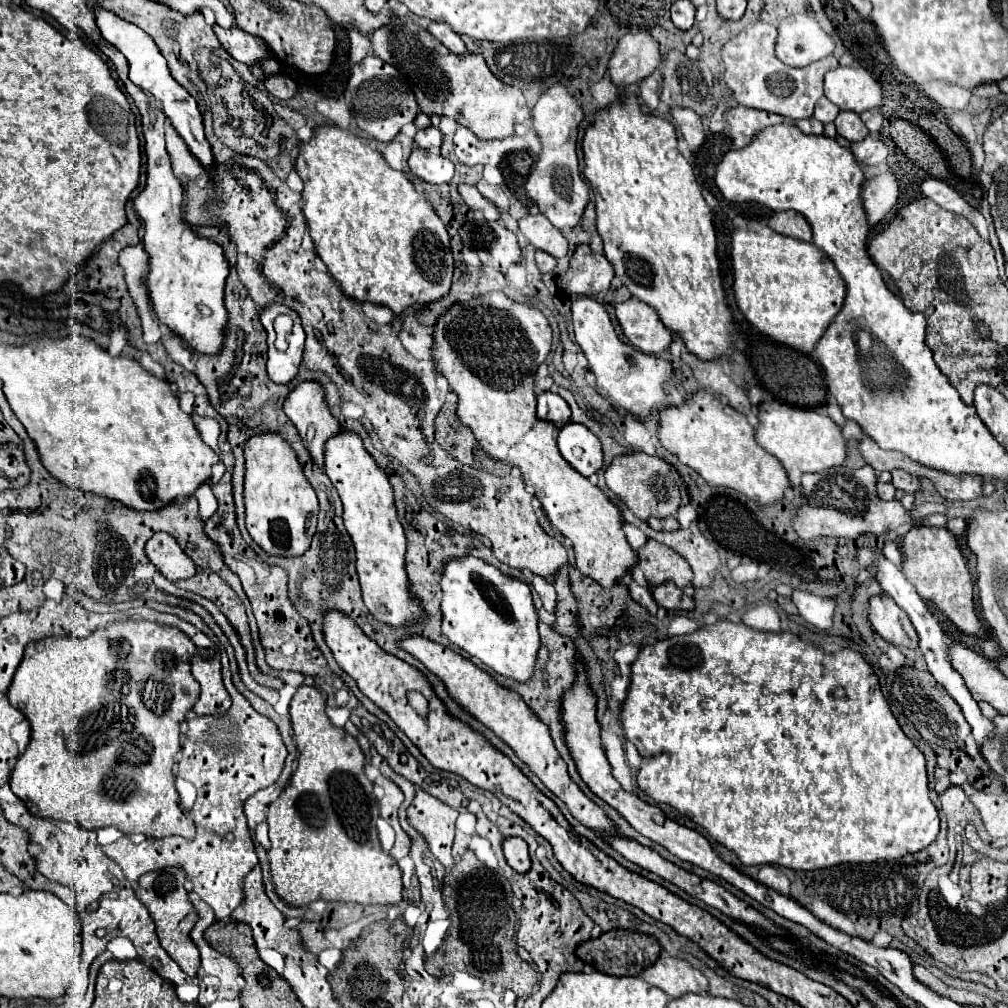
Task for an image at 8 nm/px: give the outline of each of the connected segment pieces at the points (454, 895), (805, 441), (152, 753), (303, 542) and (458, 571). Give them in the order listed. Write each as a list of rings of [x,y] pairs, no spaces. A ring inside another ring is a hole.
[[[466,851],[458,863],[446,871],[444,903],[450,909],[452,925],[442,943],[442,951],[426,957],[426,971],[434,977],[466,971],[494,985],[502,985],[504,989],[512,989],[518,997],[530,995],[538,977],[534,965],[518,955],[514,943],[516,915],[512,911],[512,893],[502,887],[496,873],[484,867],[472,851]]]
[[[762,401],[758,405],[756,441],[768,453],[776,455],[788,471],[800,469],[802,473],[816,473],[842,465],[846,459],[846,441],[840,427],[830,417],[816,411],[790,407],[778,401]]]
[[[130,619],[128,621],[122,621],[122,623],[108,625],[104,629],[96,629],[92,635],[82,637],[82,639],[80,637],[74,637],[74,635],[68,635],[68,637],[46,637],[46,639],[40,639],[40,641],[34,641],[34,643],[26,645],[24,659],[22,659],[20,667],[16,669],[14,679],[12,679],[12,685],[10,685],[10,703],[16,709],[20,709],[26,715],[26,719],[30,721],[32,737],[30,737],[30,743],[28,743],[26,751],[16,761],[16,767],[14,767],[12,775],[10,775],[10,787],[24,801],[24,805],[28,807],[28,811],[32,815],[36,815],[36,817],[76,823],[76,825],[80,825],[84,829],[100,829],[100,827],[114,825],[114,827],[118,827],[126,835],[132,835],[132,833],[142,833],[142,835],[148,835],[148,837],[182,835],[186,839],[192,839],[194,833],[196,833],[196,827],[194,827],[194,821],[190,819],[190,815],[184,813],[182,807],[178,805],[180,797],[178,797],[178,791],[174,787],[172,767],[174,767],[174,755],[180,751],[180,725],[182,725],[186,713],[198,701],[198,693],[200,693],[200,687],[198,687],[198,683],[196,683],[196,679],[192,677],[192,671],[190,671],[190,657],[194,657],[194,651],[198,651],[198,647],[194,647],[194,643],[190,643],[190,637],[188,635],[182,635],[182,631],[178,631],[176,627],[166,627],[166,625],[158,625],[158,623],[150,623],[150,621],[130,621]],[[114,723],[116,723],[116,739],[112,741],[112,737],[110,737],[110,741],[102,741],[100,743],[96,739],[96,735],[100,735],[100,731],[108,733],[110,727],[106,727],[106,725],[114,725]],[[70,735],[76,735],[78,741],[88,741],[88,737],[92,737],[94,739],[92,749],[90,749],[90,745],[86,745],[86,749],[82,753],[70,751],[68,749]],[[122,737],[126,737],[126,739],[130,737],[128,741],[132,741],[136,745],[136,749],[130,747],[134,755],[130,751],[124,751],[124,745],[128,741],[122,741]]]
[[[256,435],[248,439],[244,475],[246,529],[250,537],[268,553],[278,557],[298,557],[310,549],[316,531],[318,499],[302,473],[302,465],[288,443],[276,435]]]
[[[476,557],[452,559],[442,569],[442,633],[470,657],[480,659],[498,675],[526,683],[534,673],[540,649],[538,617],[530,587]]]

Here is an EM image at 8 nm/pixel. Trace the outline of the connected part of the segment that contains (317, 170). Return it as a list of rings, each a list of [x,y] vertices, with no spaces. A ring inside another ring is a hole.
[[[320,125],[314,129],[314,135],[310,141],[302,141],[300,143],[300,152],[296,158],[295,170],[300,179],[304,181],[304,191],[302,191],[302,199],[304,199],[304,217],[308,221],[308,229],[310,229],[310,237],[314,241],[314,249],[318,253],[318,257],[328,265],[330,275],[340,283],[344,295],[354,297],[358,301],[370,301],[370,303],[378,303],[378,305],[386,305],[390,307],[396,315],[404,313],[406,309],[418,309],[428,301],[436,301],[440,297],[444,297],[450,289],[452,283],[452,271],[454,271],[454,259],[452,259],[452,251],[450,251],[450,239],[446,233],[444,223],[440,221],[440,217],[436,215],[436,211],[430,207],[430,203],[426,201],[424,193],[418,193],[414,189],[414,185],[406,179],[406,175],[402,171],[392,169],[386,159],[374,151],[372,147],[364,145],[360,141],[360,137],[356,137],[354,133],[340,129],[336,125]]]

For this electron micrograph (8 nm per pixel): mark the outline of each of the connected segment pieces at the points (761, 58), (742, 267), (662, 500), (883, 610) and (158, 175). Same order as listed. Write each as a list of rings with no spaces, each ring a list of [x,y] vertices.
[[[766,23],[748,25],[740,35],[730,39],[722,49],[722,61],[726,65],[724,81],[734,93],[736,101],[744,107],[752,109],[766,109],[768,113],[784,115],[792,121],[796,119],[810,119],[814,113],[816,101],[824,95],[822,93],[822,79],[824,73],[838,67],[838,59],[834,55],[816,61],[814,65],[794,69],[778,61],[774,55],[774,41],[776,41],[776,27]]]
[[[762,223],[732,233],[734,295],[746,319],[764,335],[812,353],[842,307],[846,285],[830,259],[814,245],[782,237]]]
[[[628,453],[628,455],[614,457],[610,467],[606,469],[606,485],[642,521],[646,521],[650,515],[654,517],[676,515],[680,505],[680,491],[676,487],[668,463],[660,461],[658,457],[650,457],[646,453]]]
[[[880,597],[880,599],[870,599],[870,609],[868,609],[870,623],[874,631],[888,643],[896,647],[908,647],[908,649],[918,649],[918,633],[914,631],[912,621],[908,615],[894,603],[892,597]]]
[[[128,69],[126,73],[118,73],[118,77],[140,111],[142,133],[146,139],[144,151],[148,157],[148,179],[146,187],[134,199],[134,209],[144,221],[142,241],[150,253],[150,273],[146,285],[154,303],[154,311],[158,319],[176,335],[180,335],[194,351],[218,353],[224,341],[224,325],[228,317],[224,309],[224,281],[228,275],[228,263],[218,243],[198,237],[182,221],[184,191],[182,183],[172,173],[170,157],[164,147],[166,117],[150,103],[152,99],[148,99],[148,95],[128,79]]]

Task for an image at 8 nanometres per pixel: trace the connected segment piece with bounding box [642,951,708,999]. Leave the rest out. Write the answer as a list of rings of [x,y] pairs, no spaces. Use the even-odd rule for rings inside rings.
[[[666,951],[660,953],[658,961],[650,965],[642,977],[650,985],[662,989],[670,999],[676,999],[684,993],[708,993],[708,979],[688,961],[670,957]]]

